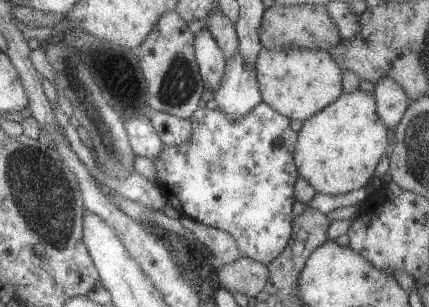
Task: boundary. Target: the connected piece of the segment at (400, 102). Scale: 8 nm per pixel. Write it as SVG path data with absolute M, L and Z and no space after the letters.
M381 78L374 85L373 93L377 118L387 130L394 129L410 104L403 88L391 78Z

